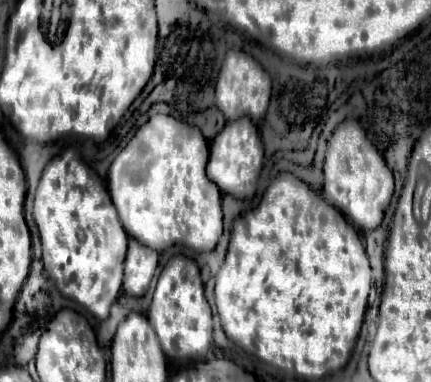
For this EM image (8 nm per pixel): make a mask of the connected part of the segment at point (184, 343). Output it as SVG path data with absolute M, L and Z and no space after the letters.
M179 254L165 264L147 318L151 320L161 348L169 358L197 358L209 352L213 338L213 318L211 308L203 296L203 280L195 260Z

